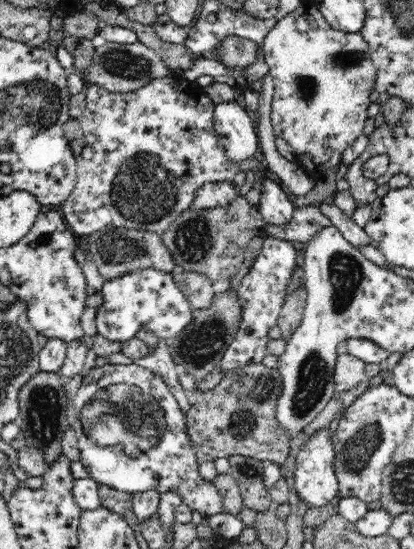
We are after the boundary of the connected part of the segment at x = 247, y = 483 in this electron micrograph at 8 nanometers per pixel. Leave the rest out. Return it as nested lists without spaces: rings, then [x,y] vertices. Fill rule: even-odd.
[[[230,457],[229,474],[237,482],[243,506],[254,513],[264,513],[271,505],[269,489],[264,482],[263,463],[250,457]]]

